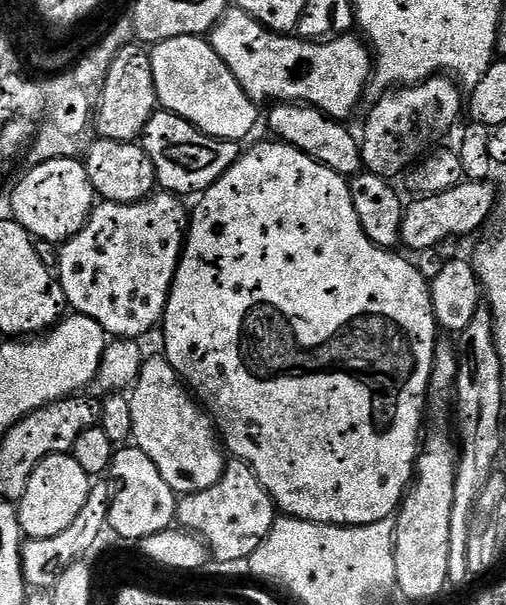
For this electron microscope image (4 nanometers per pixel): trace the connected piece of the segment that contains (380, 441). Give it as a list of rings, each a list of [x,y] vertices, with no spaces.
[[[270,140],[271,142],[259,142],[252,150],[244,149],[239,159],[228,168],[227,171],[207,190],[203,191],[199,202],[189,214],[189,229],[183,247],[183,256],[179,259],[179,267],[175,273],[175,283],[171,286],[171,295],[167,301],[167,307],[163,313],[161,331],[163,330],[162,353],[167,363],[175,369],[175,373],[183,379],[189,387],[192,395],[205,407],[206,413],[213,419],[213,425],[221,435],[222,445],[226,453],[232,459],[244,462],[261,480],[263,487],[269,492],[276,507],[284,515],[292,518],[300,518],[306,522],[316,522],[326,526],[368,526],[377,524],[381,520],[391,518],[402,506],[404,497],[415,477],[415,468],[421,449],[421,435],[425,430],[425,411],[427,410],[427,389],[429,388],[429,376],[433,368],[433,356],[435,355],[435,343],[437,341],[437,323],[433,300],[431,299],[431,283],[407,258],[395,254],[394,249],[378,246],[361,228],[361,220],[357,216],[357,208],[353,208],[353,196],[348,179],[342,174],[333,172],[333,168],[322,166],[317,160],[313,160],[305,152],[293,148],[282,140]]]

